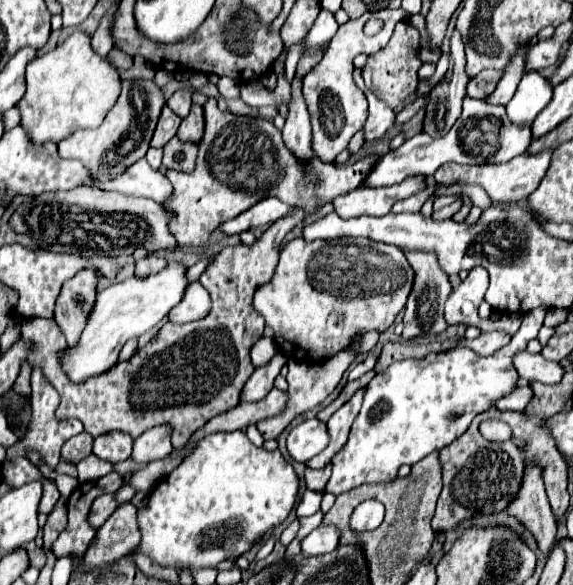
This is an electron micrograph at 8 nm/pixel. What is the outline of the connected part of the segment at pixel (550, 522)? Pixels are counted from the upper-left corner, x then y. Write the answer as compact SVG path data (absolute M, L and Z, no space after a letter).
M536 465L526 467L522 489L506 511L534 535L538 549L546 557L550 557L550 551L556 541L556 519L550 511L550 503L544 491L544 481Z

